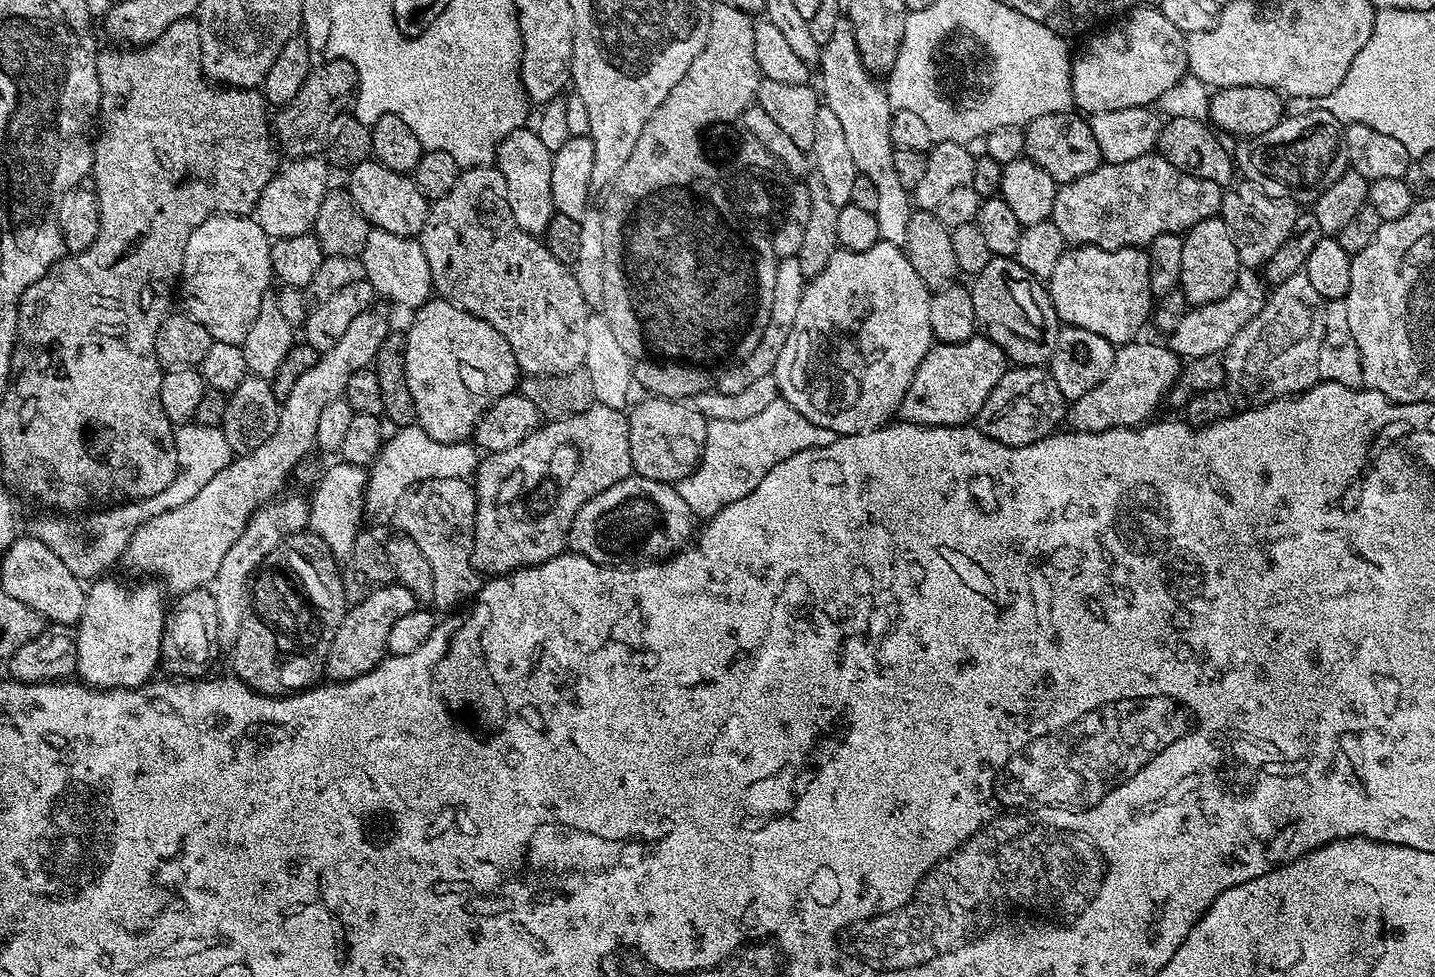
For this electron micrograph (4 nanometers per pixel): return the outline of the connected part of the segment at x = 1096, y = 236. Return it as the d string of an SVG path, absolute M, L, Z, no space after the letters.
M1149 154L1142 158L1134 158L1134 162L1101 163L1100 167L1090 174L1082 174L1082 178L1074 178L1074 182L1059 185L1051 220L1054 226L1058 226L1064 243L1068 246L1093 244L1106 250L1144 248L1152 244L1154 238L1158 238L1158 234L1183 234L1198 222L1217 215L1223 197L1221 185L1191 176L1170 166L1170 162L1166 162L1164 156Z

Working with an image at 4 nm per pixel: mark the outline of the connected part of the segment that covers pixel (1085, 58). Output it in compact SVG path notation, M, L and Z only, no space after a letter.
M1133 7L1116 23L1108 26L1113 28L1100 30L1105 32L1097 31L1088 38L1093 40L1086 41L1080 53L1072 56L1072 102L1081 113L1151 105L1188 72L1188 55L1184 53L1182 33L1166 22L1159 7Z

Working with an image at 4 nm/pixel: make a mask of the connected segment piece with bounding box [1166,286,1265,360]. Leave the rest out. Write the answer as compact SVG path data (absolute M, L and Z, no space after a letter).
M1243 286L1233 288L1226 298L1209 304L1197 304L1178 322L1173 332L1167 333L1166 344L1177 356L1193 360L1206 354L1222 354L1234 342L1234 338L1248 322L1260 313L1265 297L1247 292Z

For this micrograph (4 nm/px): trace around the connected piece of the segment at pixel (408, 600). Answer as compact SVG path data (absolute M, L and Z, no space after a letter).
M399 582L383 584L380 588L374 589L365 600L355 601L345 611L342 622L334 634L334 642L330 642L328 663L326 665L327 679L332 682L353 680L377 668L380 665L380 661L385 659L388 652L388 639L390 638L390 630L394 626L394 622L398 622L398 618L402 618L406 614L417 611L417 608L418 601L416 596L410 594L410 590L406 590L406 586L402 586Z

